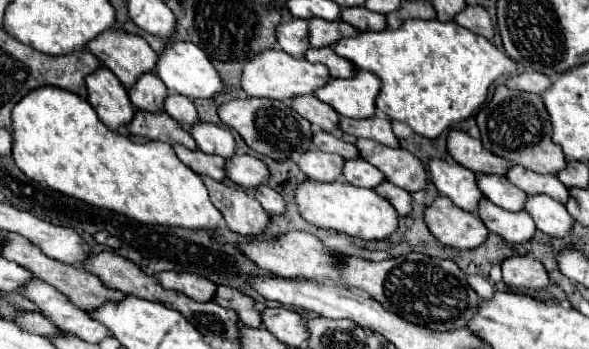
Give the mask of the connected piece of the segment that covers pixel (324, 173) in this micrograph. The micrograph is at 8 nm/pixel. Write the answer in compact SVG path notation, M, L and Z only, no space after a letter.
M311 149L305 151L299 159L297 165L299 169L315 181L339 181L343 179L341 171L343 171L343 157L335 155L335 153L323 153L319 149Z

